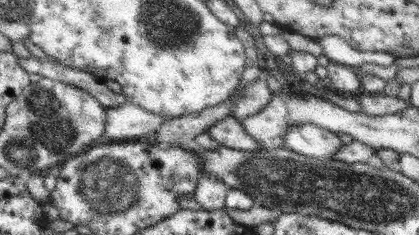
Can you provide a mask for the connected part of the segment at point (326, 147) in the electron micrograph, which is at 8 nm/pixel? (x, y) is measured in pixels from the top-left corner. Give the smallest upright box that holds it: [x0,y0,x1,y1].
[283,124,342,159]

